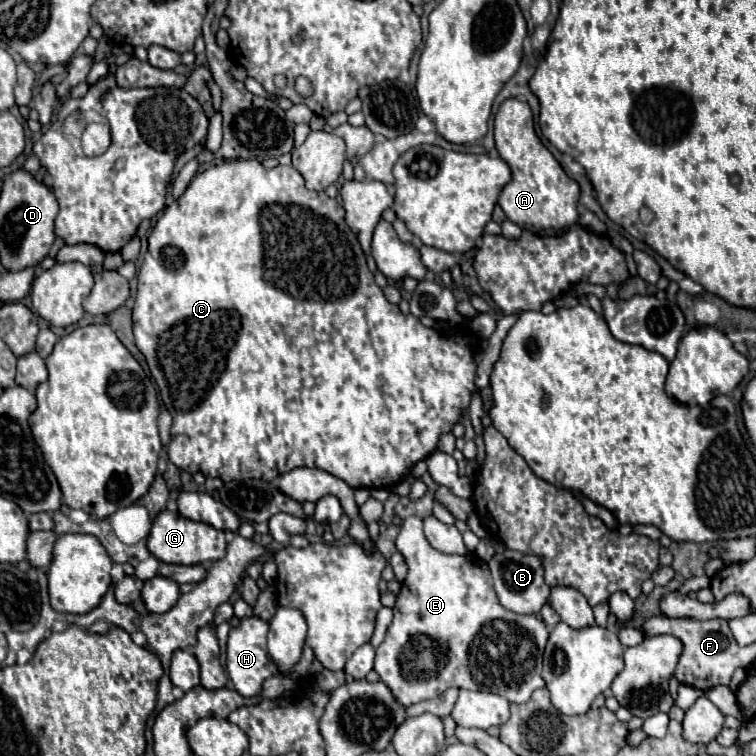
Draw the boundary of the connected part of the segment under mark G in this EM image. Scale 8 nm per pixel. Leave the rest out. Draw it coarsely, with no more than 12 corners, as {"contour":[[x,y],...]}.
{"contour":[[156,515],[148,549],[162,563],[198,565],[226,557],[224,531]]}

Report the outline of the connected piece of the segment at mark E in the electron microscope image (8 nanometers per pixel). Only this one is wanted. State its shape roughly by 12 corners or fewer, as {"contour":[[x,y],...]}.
{"contour":[[420,517],[374,671],[402,705],[450,687],[526,703],[546,625]]}

